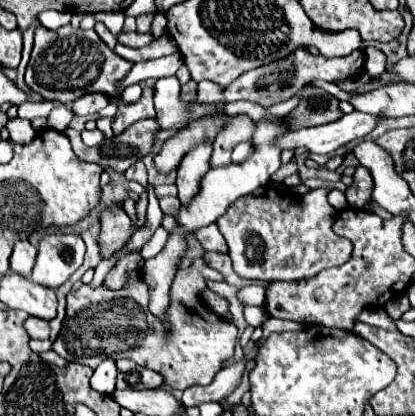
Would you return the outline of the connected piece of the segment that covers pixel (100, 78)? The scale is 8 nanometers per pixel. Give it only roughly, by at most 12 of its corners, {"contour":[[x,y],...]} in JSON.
{"contour":[[36,29],[26,85],[114,95],[132,63],[94,29]]}

